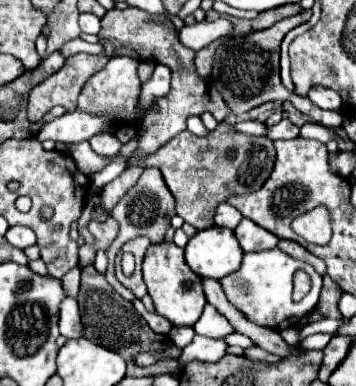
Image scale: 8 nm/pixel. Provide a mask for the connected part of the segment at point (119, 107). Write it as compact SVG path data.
M112 57L102 71L92 75L82 93L78 97L78 109L96 109L96 113L110 113L122 119L128 119L134 113L134 105L140 95L140 79L138 79L138 59L132 57Z

